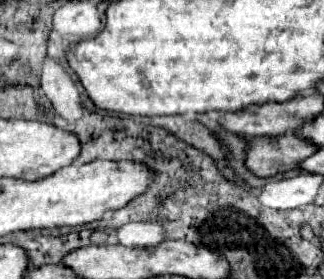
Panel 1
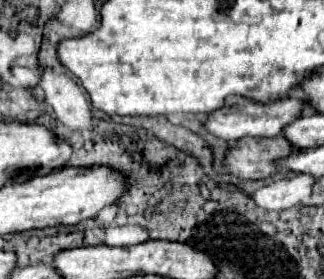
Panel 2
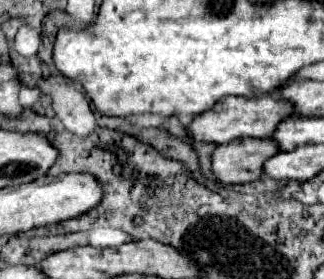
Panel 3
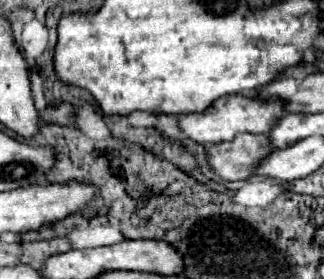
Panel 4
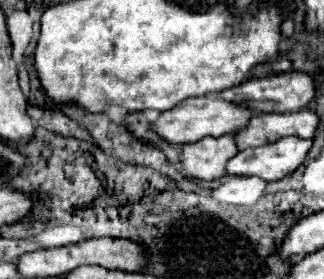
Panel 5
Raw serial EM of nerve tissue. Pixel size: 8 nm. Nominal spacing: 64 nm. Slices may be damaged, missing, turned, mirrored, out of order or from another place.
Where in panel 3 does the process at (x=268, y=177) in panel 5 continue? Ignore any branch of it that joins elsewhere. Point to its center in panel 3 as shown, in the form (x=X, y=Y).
(x=300, y=165)

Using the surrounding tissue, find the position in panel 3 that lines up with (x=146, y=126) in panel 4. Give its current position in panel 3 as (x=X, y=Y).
(x=138, y=129)

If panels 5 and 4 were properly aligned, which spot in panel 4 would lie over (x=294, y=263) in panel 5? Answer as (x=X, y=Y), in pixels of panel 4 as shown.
(x=309, y=266)

